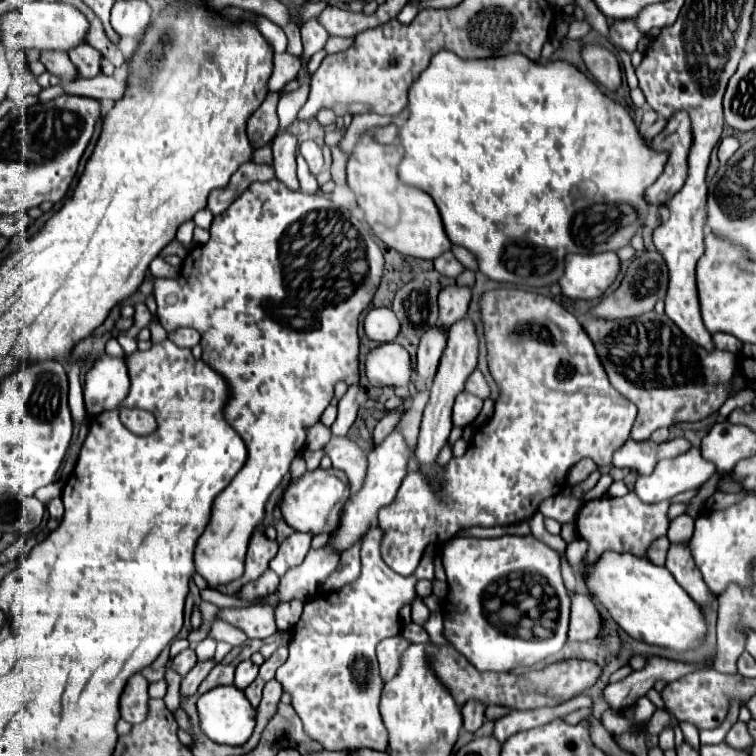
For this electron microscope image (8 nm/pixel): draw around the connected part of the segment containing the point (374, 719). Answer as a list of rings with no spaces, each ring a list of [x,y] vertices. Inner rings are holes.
[[[374,527],[372,531],[368,531],[368,535],[364,535],[360,549],[362,575],[356,583],[342,587],[340,591],[332,591],[332,595],[320,595],[312,601],[306,601],[304,613],[292,631],[292,641],[288,645],[290,649],[288,661],[276,671],[276,679],[282,683],[284,691],[290,693],[294,701],[292,707],[302,719],[306,735],[318,741],[324,749],[374,749],[374,751],[388,749],[388,731],[378,711],[382,681],[378,675],[374,649],[382,639],[398,635],[402,627],[398,613],[402,605],[412,603],[416,599],[416,581],[422,577],[434,577],[434,555],[432,551],[424,553],[424,559],[416,569],[416,575],[410,577],[396,575],[394,571],[390,571],[390,567],[386,567],[380,555],[382,535],[384,531],[380,527]]]

